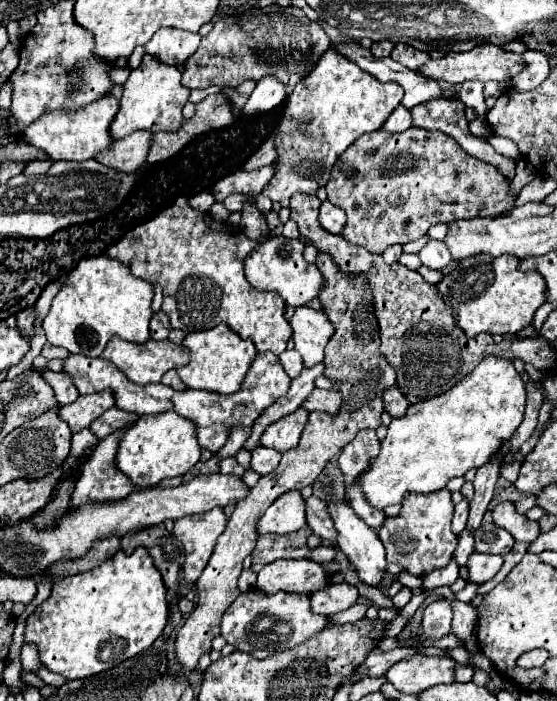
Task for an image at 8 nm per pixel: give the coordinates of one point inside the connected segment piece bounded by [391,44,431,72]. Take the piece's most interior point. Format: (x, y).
(407, 55)

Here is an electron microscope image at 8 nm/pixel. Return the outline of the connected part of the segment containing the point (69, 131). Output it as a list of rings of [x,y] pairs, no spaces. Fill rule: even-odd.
[[[107,94],[105,98],[99,98],[79,110],[47,112],[47,114],[39,116],[31,126],[27,126],[27,130],[23,130],[21,140],[47,152],[51,160],[83,162],[83,160],[93,158],[99,152],[103,152],[103,148],[107,148],[111,144],[109,124],[111,124],[111,118],[117,114],[117,110],[119,110],[119,100],[115,96]]]

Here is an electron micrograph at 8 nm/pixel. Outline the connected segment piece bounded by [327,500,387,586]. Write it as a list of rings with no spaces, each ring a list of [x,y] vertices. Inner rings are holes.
[[[345,500],[329,502],[329,504],[327,504],[327,512],[331,514],[331,520],[335,522],[335,530],[339,532],[337,546],[345,552],[345,556],[349,558],[349,562],[355,566],[359,578],[361,578],[365,584],[369,584],[369,586],[377,586],[377,584],[381,582],[381,578],[383,578],[387,560],[385,560],[385,548],[383,548],[381,540],[377,538],[375,530],[371,530],[371,528],[353,512],[353,508],[349,506],[349,502],[345,502]]]

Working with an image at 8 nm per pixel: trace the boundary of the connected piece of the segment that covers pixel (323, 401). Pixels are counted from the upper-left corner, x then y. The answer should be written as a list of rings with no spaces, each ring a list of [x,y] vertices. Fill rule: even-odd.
[[[313,388],[313,392],[305,398],[305,402],[301,406],[307,412],[321,410],[321,412],[335,414],[339,410],[339,406],[341,406],[341,394],[335,392],[335,390],[319,390],[319,388]]]

